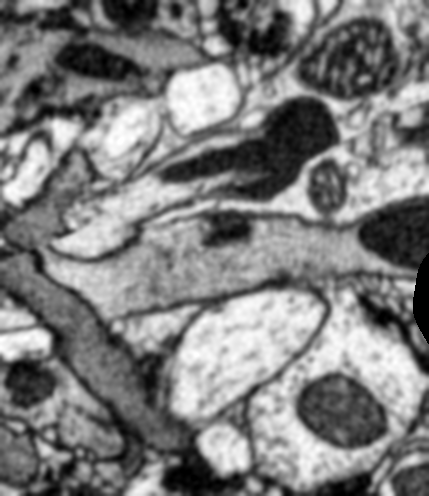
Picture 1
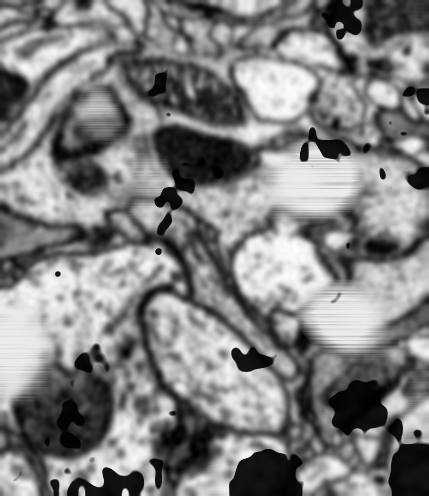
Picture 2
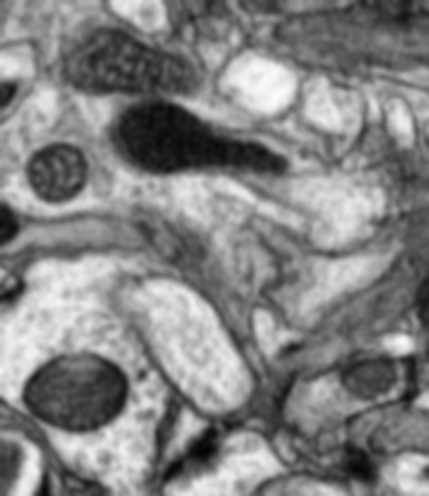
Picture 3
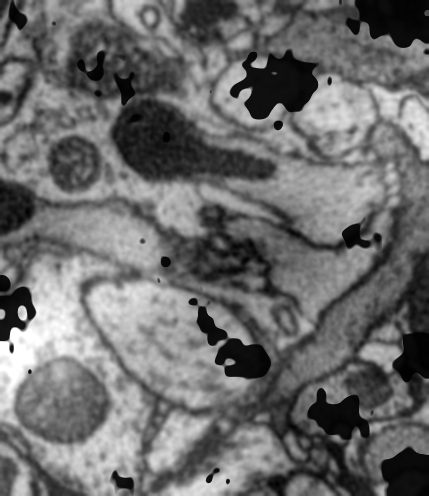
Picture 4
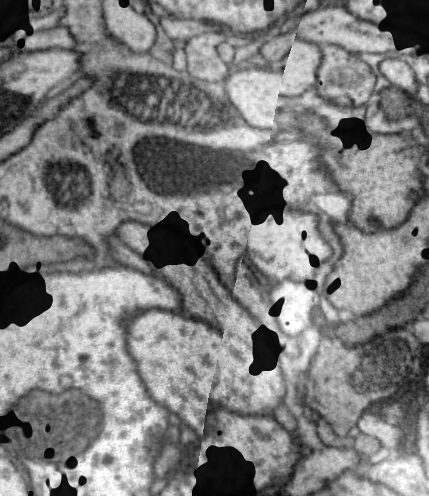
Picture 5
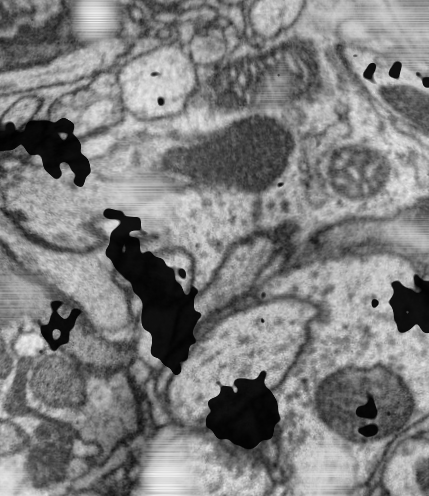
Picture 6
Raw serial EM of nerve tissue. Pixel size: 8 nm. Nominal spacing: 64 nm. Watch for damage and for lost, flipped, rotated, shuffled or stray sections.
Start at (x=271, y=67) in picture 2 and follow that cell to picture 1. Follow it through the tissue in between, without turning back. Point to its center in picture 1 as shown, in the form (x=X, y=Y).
(x=199, y=97)

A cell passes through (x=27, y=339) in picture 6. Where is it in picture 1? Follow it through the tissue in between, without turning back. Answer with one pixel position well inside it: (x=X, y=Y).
(x=36, y=343)

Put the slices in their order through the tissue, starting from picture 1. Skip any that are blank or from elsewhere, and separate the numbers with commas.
1, 4, 3, 6, 5, 2

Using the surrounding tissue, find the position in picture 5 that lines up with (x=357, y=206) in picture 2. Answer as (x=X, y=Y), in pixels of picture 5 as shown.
(x=363, y=178)

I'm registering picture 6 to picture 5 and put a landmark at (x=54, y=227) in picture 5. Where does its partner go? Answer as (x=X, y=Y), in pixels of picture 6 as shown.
(x=378, y=210)

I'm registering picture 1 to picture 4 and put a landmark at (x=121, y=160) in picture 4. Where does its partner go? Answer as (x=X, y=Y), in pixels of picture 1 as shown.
(x=287, y=179)

